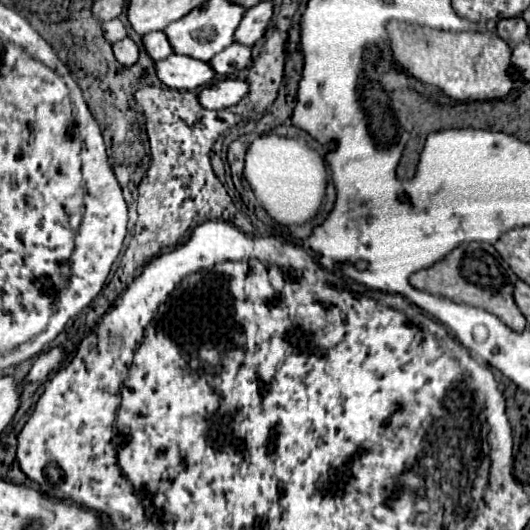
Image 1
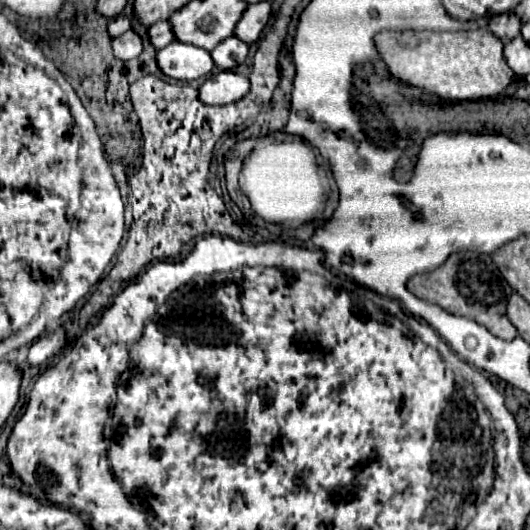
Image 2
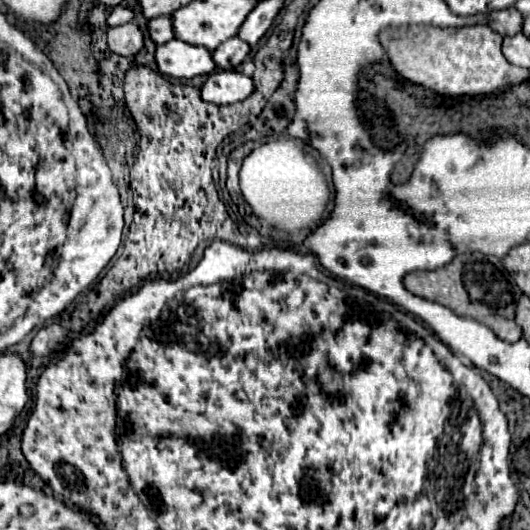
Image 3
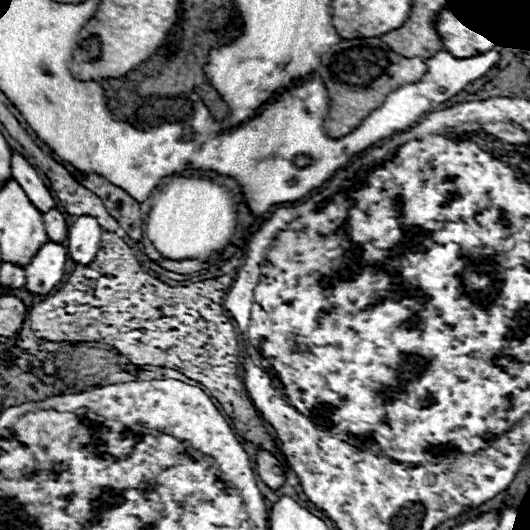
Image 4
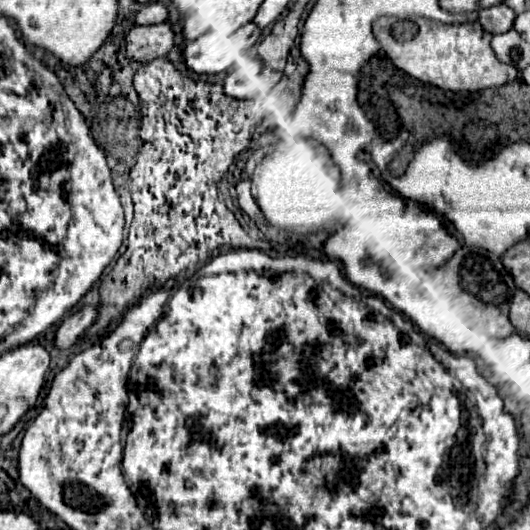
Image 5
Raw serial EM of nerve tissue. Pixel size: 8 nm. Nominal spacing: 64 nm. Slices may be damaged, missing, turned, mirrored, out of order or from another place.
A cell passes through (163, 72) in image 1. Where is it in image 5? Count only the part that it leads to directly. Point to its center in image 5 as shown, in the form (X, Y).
(210, 54)

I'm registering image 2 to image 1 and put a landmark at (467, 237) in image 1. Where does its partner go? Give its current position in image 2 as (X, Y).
(466, 247)

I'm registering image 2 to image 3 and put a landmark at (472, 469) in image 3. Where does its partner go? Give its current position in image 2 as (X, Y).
(483, 461)

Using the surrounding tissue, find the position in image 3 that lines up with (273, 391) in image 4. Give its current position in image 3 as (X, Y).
(141, 328)

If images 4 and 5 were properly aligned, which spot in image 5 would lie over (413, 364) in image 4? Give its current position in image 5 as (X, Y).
(225, 446)

